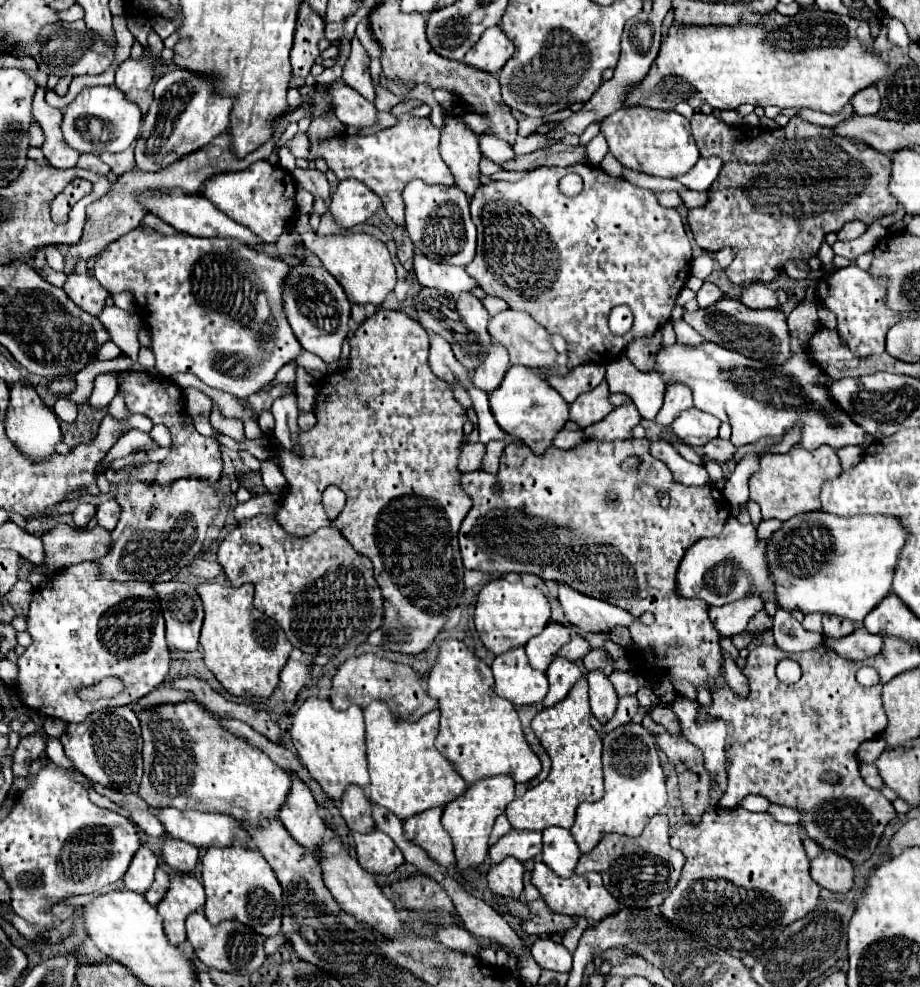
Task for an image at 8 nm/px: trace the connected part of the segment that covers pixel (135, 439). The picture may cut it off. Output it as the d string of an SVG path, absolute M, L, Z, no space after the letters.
M130 430L130 432L126 432L126 434L108 450L108 454L104 456L104 460L98 464L98 472L96 472L96 474L104 472L116 458L124 458L124 456L128 456L134 448L140 448L140 446L144 446L146 450L154 450L154 444L150 444L150 436L146 436L144 432L140 432L140 430Z

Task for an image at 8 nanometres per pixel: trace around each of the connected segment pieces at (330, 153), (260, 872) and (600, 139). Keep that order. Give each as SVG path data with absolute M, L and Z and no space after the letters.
M400 114L396 116L396 126L378 130L374 134L366 136L332 136L322 142L310 142L310 162L324 158L328 168L338 176L338 180L354 178L364 182L380 200L388 214L388 218L404 228L404 202L402 202L402 190L404 186L420 178L426 184L444 184L452 186L454 176L448 172L448 166L444 164L438 142L440 142L440 130L430 122L430 118L418 118L414 114Z
M230 844L224 848L210 846L202 858L202 884L206 890L204 912L206 912L206 918L210 924L220 924L224 920L238 920L238 922L254 928L262 936L276 936L280 932L282 888L270 868L270 864L264 860L264 856L258 850L244 848L244 844Z
M598 134L596 138L592 138L592 140L584 146L584 150L588 152L588 160L590 160L590 164L598 166L598 164L600 164L600 160L602 160L602 156L604 156L604 154L608 154L608 144L606 144L604 136L602 136L602 134Z

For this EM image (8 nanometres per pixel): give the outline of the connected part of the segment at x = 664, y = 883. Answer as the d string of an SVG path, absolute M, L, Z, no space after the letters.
M658 814L648 822L638 838L606 834L592 852L580 856L576 874L600 872L608 892L626 908L656 908L676 886L684 866L684 854L668 844L668 832L668 818Z

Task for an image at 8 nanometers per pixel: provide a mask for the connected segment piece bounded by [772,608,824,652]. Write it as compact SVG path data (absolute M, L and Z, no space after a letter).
M778 608L774 616L774 640L776 646L786 650L786 652L802 652L802 650L812 650L824 642L822 634L816 632L806 632L802 624L792 618L790 612L784 612Z

